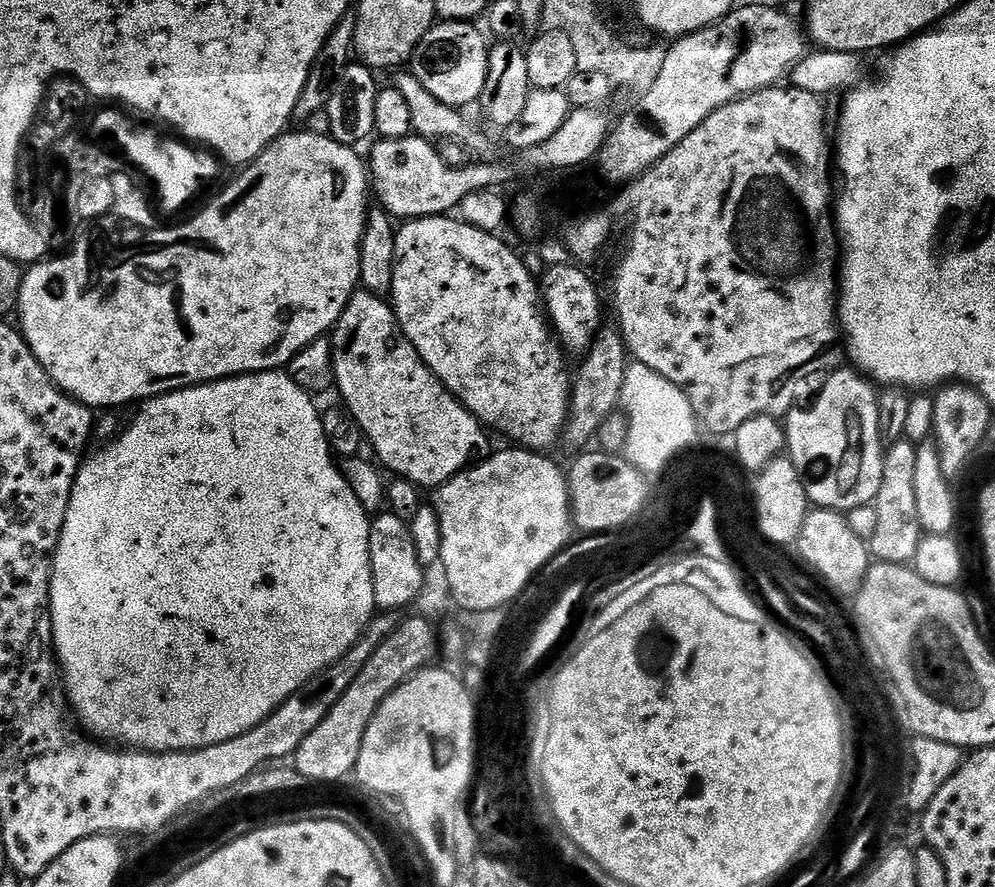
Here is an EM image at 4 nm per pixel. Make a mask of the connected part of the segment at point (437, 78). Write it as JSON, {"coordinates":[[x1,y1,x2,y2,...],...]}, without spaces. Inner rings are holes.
{"coordinates":[[440,22,422,38,410,61,410,70,438,98,438,102,448,104,457,110,463,104,475,105,480,99,484,83,488,77,489,41,484,41,485,33,476,29,472,22]]}

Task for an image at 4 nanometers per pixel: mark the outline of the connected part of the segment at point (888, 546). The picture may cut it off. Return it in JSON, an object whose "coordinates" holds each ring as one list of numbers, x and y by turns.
{"coordinates":[[899,442,891,445,884,454,882,486,874,501,876,525,872,528,870,553,873,561,882,564,911,565,922,537,918,501,914,494,914,474,917,445]]}

